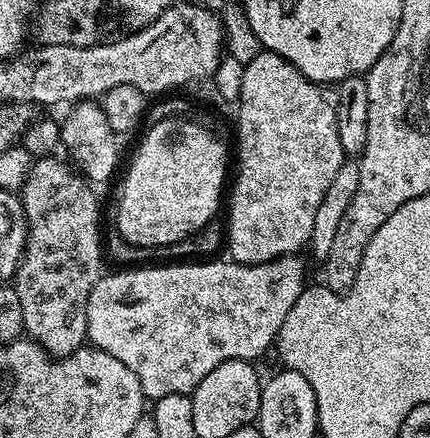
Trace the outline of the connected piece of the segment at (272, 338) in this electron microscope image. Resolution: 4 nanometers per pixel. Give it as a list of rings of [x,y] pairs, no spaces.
[[[292,254],[281,256],[277,260],[270,260],[264,264],[237,264],[230,258],[211,258],[206,262],[167,262],[164,268],[131,268],[128,272],[111,272],[100,275],[99,281],[93,286],[89,294],[89,306],[87,307],[87,338],[94,347],[103,352],[113,354],[117,362],[125,362],[133,374],[137,374],[137,382],[141,382],[141,390],[148,401],[154,402],[165,398],[165,394],[191,394],[198,383],[211,370],[221,366],[223,362],[231,359],[258,361],[258,356],[267,347],[276,343],[281,322],[285,322],[285,314],[289,314],[293,302],[302,294],[307,280],[307,264],[302,260],[302,255]]]

